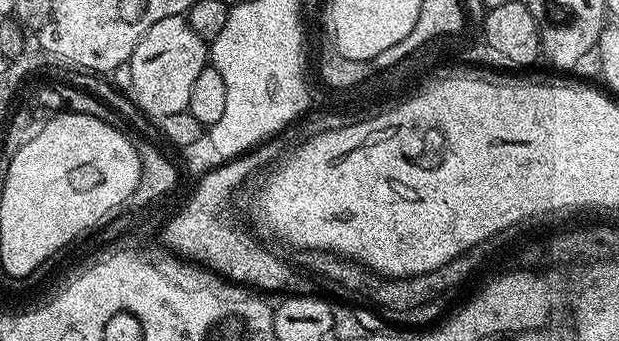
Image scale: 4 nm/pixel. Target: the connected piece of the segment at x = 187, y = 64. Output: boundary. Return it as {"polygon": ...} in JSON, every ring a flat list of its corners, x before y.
{"polygon":[[186,17,157,20,145,36,137,40,137,48,131,53,131,88,135,102,152,120,173,116,189,104,189,91,197,75,209,64,209,46,201,36,189,28]]}

